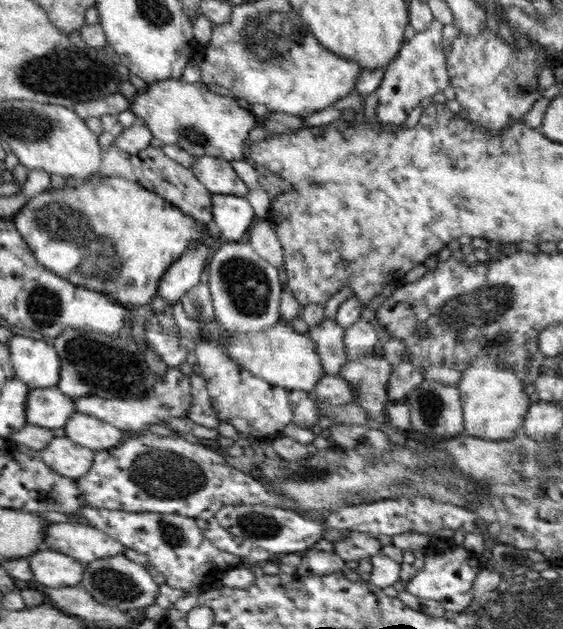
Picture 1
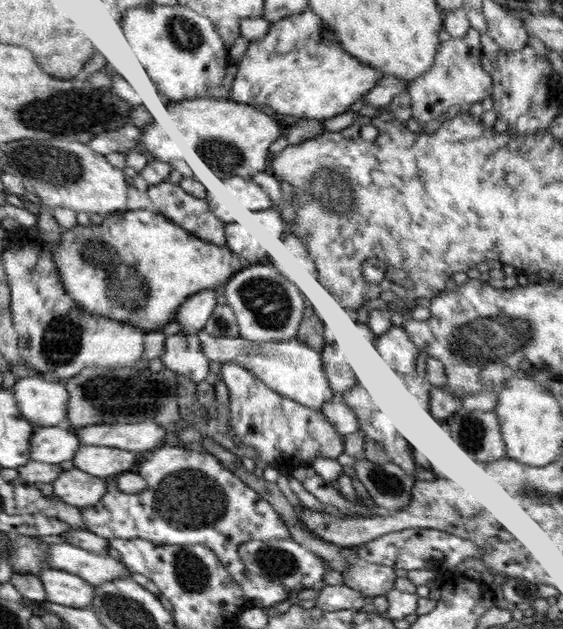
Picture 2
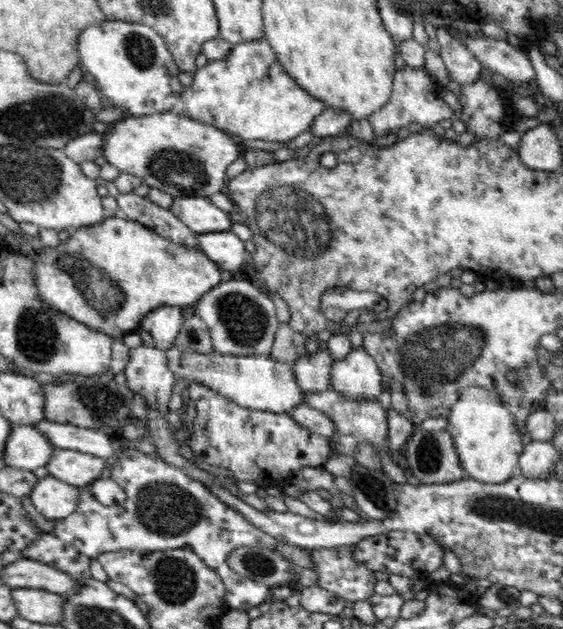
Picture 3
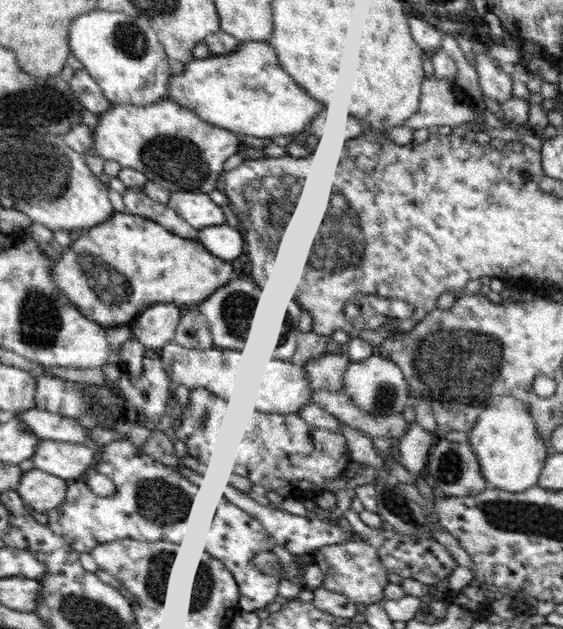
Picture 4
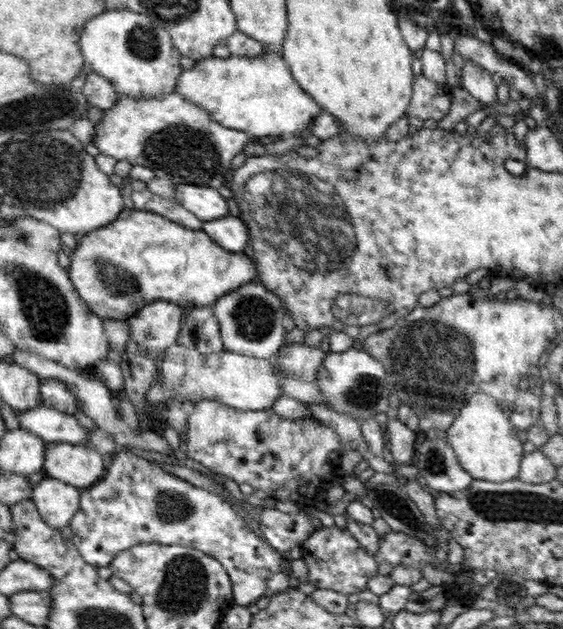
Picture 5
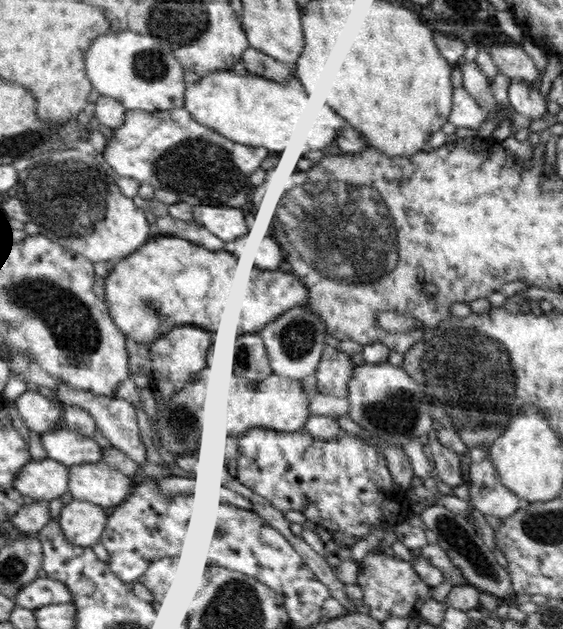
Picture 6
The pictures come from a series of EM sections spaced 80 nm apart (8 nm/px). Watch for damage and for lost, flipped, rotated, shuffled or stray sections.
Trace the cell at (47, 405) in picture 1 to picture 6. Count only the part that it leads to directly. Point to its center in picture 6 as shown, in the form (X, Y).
(42, 480)

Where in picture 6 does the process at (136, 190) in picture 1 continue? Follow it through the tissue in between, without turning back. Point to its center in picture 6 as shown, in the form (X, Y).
(169, 282)

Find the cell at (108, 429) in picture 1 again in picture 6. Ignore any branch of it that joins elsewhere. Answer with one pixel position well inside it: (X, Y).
(96, 482)

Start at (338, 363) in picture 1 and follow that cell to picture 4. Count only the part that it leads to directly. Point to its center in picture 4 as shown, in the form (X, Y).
(326, 372)

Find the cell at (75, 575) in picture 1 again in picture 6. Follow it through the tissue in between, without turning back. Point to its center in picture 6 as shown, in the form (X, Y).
(61, 619)

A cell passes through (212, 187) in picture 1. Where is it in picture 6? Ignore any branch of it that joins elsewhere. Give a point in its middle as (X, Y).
(224, 222)

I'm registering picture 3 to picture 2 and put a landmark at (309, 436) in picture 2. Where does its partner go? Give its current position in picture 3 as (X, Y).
(289, 444)

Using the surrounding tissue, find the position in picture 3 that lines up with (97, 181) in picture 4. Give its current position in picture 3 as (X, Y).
(92, 187)

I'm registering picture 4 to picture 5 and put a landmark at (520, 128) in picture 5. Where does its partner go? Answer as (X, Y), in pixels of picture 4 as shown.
(536, 137)

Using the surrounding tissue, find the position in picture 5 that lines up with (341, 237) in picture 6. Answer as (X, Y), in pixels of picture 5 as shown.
(299, 224)

